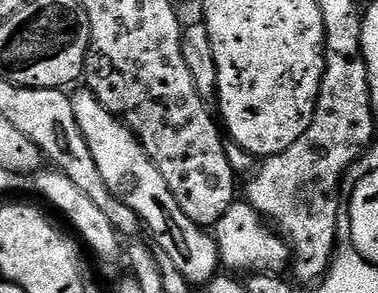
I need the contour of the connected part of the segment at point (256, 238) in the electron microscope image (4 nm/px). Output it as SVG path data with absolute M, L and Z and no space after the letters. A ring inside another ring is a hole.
M235 202L228 214L224 214L224 218L213 225L212 235L218 243L218 258L223 269L233 270L238 274L282 274L285 273L285 268L287 271L291 267L292 249L289 243L258 215L251 204Z

